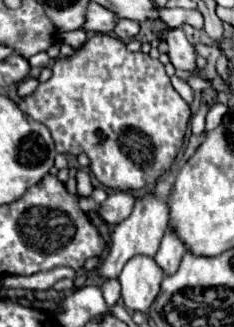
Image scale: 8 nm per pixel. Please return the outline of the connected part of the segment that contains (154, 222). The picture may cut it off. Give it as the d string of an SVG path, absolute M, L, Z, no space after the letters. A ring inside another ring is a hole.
M145 194L143 198L139 198L135 202L135 208L131 212L131 216L127 220L123 220L121 224L117 224L111 232L111 240L109 240L109 248L107 254L103 256L103 260L97 266L97 274L103 280L111 280L117 278L121 268L125 266L125 262L137 254L143 256L155 256L157 248L161 244L161 236L167 232L169 226L169 212L167 212L167 204L163 200L157 200L151 194Z

